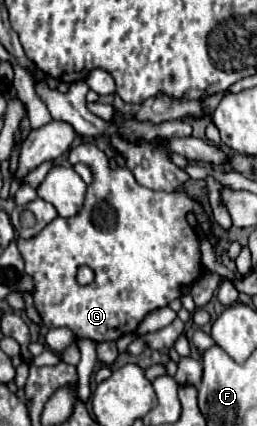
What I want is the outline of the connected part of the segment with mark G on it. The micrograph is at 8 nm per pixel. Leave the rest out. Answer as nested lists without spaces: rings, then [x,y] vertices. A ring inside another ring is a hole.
[[[83,143],[71,149],[71,163],[85,163],[91,167],[93,183],[87,187],[85,203],[81,211],[73,217],[55,217],[39,235],[33,239],[17,239],[21,257],[25,259],[25,271],[35,279],[35,307],[43,317],[43,323],[53,327],[67,327],[77,337],[89,337],[93,341],[113,341],[127,333],[135,333],[139,323],[147,313],[167,307],[169,301],[179,299],[185,287],[191,287],[203,273],[201,263],[201,239],[199,231],[209,235],[213,249],[217,249],[217,237],[213,233],[213,223],[199,201],[191,199],[181,191],[153,191],[139,185],[127,167],[111,169],[107,155],[91,143]],[[187,213],[195,213],[197,229],[189,225]],[[79,265],[89,265],[95,271],[95,281],[91,285],[79,287],[75,273]]]

